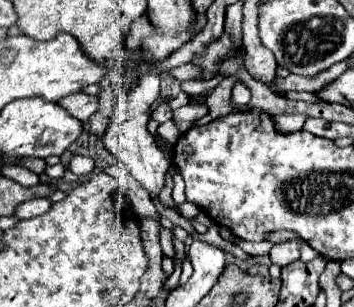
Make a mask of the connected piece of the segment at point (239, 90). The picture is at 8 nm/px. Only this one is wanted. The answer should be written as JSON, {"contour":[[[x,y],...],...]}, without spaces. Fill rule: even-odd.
{"contour":[[[236,83],[234,85],[234,89],[232,89],[232,101],[236,105],[248,105],[250,97],[252,97],[252,93],[250,93],[250,89],[244,83]]]}

